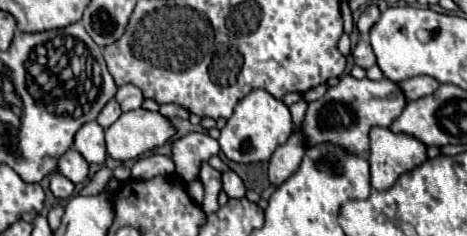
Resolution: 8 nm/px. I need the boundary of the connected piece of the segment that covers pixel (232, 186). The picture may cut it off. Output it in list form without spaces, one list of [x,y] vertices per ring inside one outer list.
[[[224,171],[222,173],[222,189],[226,191],[228,197],[244,197],[246,195],[246,187],[244,187],[244,181],[234,173],[234,171]]]

